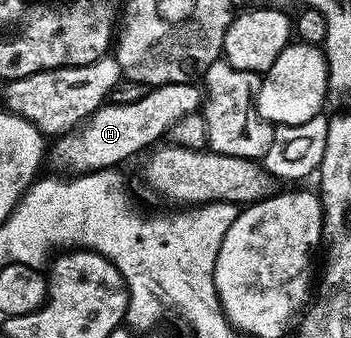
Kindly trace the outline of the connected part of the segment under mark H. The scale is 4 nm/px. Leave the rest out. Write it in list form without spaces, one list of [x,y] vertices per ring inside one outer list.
[[[195,82],[167,83],[143,92],[129,103],[112,103],[99,107],[89,115],[79,127],[59,136],[50,147],[50,161],[57,167],[57,172],[69,176],[87,175],[90,171],[106,171],[119,168],[123,159],[136,155],[139,151],[147,152],[153,145],[159,144],[160,138],[167,136],[173,124],[184,115],[199,112],[202,107],[202,91]]]

